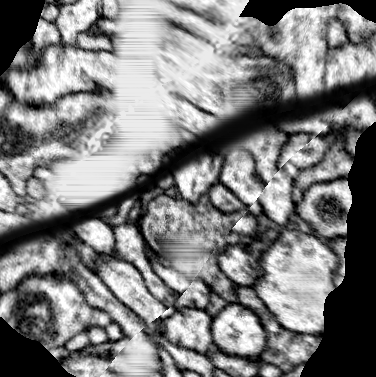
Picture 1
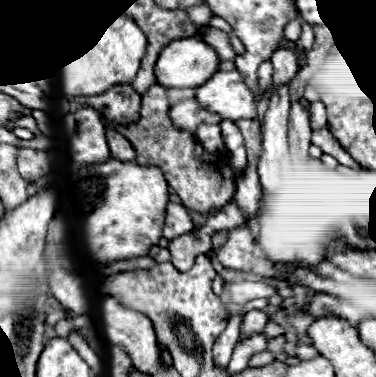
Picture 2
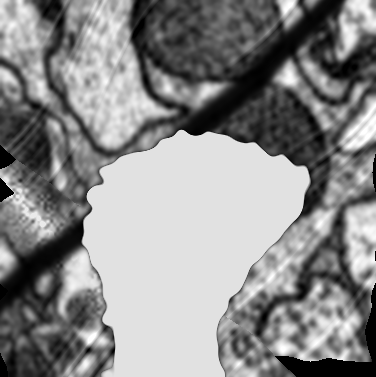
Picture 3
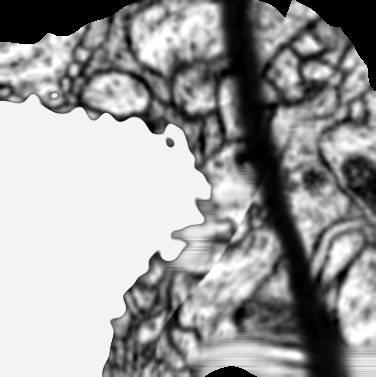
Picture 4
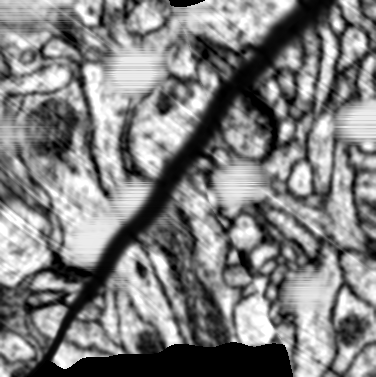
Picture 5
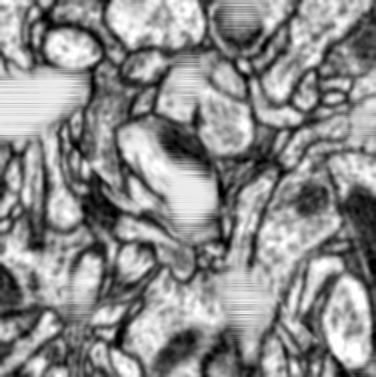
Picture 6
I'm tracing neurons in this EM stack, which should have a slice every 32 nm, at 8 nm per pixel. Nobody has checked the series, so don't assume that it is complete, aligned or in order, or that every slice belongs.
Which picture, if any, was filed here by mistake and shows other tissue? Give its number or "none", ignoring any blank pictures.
3

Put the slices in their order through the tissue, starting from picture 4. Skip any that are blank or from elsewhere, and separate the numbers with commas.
4, 6, 2, 1, 5

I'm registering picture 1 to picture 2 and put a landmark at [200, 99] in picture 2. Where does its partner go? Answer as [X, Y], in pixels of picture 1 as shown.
[200, 314]

